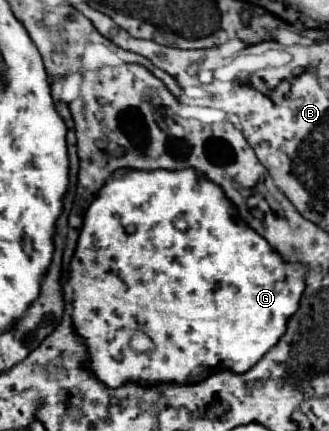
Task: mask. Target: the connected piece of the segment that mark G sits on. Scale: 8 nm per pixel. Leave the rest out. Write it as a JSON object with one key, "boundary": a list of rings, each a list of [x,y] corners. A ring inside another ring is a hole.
{"boundary":[[[193,169],[185,171],[117,171],[105,187],[99,191],[99,197],[89,205],[85,223],[79,235],[77,251],[71,261],[71,283],[73,283],[73,319],[77,333],[87,341],[89,359],[93,373],[109,387],[119,387],[125,381],[141,381],[141,383],[159,383],[159,381],[177,381],[189,383],[195,381],[195,371],[203,369],[229,369],[235,373],[243,373],[251,369],[283,335],[287,317],[293,315],[299,307],[299,297],[305,289],[303,283],[303,267],[285,263],[281,257],[269,247],[269,243],[259,237],[255,231],[245,227],[235,213],[235,207],[223,197],[219,185],[213,185],[205,179],[197,179]],[[143,331],[151,337],[151,351],[135,351],[131,349],[133,333]]]}

